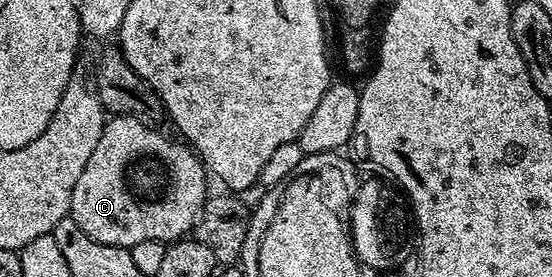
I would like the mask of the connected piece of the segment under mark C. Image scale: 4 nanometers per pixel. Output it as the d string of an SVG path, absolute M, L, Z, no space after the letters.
M117 115L114 119L112 116L106 122L95 153L91 153L87 165L83 165L83 173L79 173L79 181L75 181L69 206L69 215L75 225L79 225L91 241L127 248L139 245L139 241L159 241L168 245L186 238L196 228L207 198L207 168L188 143L174 139L168 139L163 132L148 127L133 115Z

